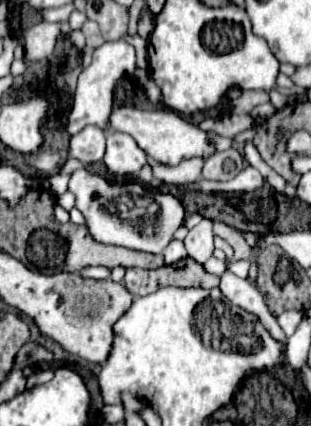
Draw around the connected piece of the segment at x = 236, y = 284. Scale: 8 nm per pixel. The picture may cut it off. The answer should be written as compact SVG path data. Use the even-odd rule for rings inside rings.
M224 272L222 282L220 282L220 290L234 306L254 314L262 322L262 326L270 332L270 336L274 336L274 340L280 342L282 348L286 348L286 334L280 328L276 316L270 312L264 296L258 288L254 288L248 280L234 276L232 272Z

